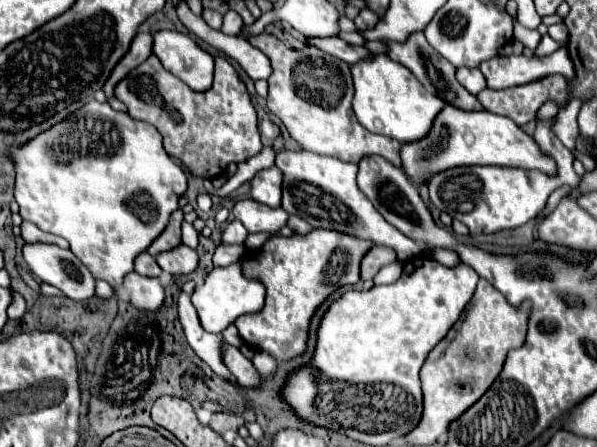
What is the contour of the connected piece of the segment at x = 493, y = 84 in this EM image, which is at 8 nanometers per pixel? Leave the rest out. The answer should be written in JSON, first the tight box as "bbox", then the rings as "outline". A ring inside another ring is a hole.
{"bbox":[479,48,573,90],"outline":[[[559,48],[555,54],[539,58],[527,58],[523,54],[519,56],[497,56],[479,66],[487,80],[487,88],[491,90],[503,90],[509,86],[529,84],[533,80],[539,80],[549,74],[563,74],[567,80],[573,78],[573,66],[567,54],[567,48]]]}

